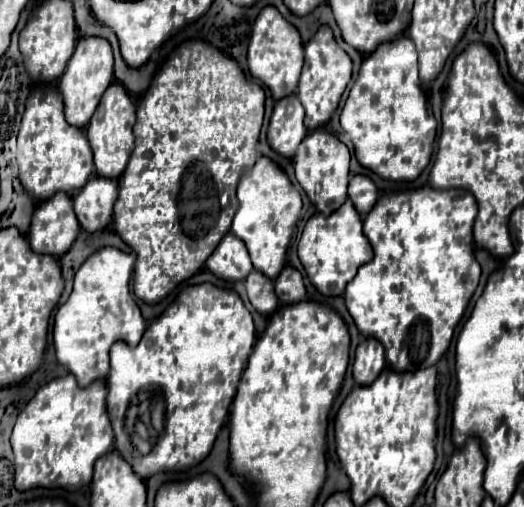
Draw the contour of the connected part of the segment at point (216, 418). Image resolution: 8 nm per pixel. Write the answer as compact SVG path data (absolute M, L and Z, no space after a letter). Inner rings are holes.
M200 283L184 287L174 303L146 327L136 347L130 347L126 341L116 341L112 345L110 373L106 377L106 405L116 435L114 445L122 453L122 457L130 461L134 473L138 473L142 479L148 479L150 475L160 471L182 471L186 467L198 465L210 453L214 439L228 417L230 403L234 399L242 369L248 361L254 341L254 321L238 293L232 289L216 287L212 283ZM132 407L140 409L136 413L136 421L132 421L132 425L128 427L126 419ZM148 415L152 429L144 429L144 419L148 419Z

